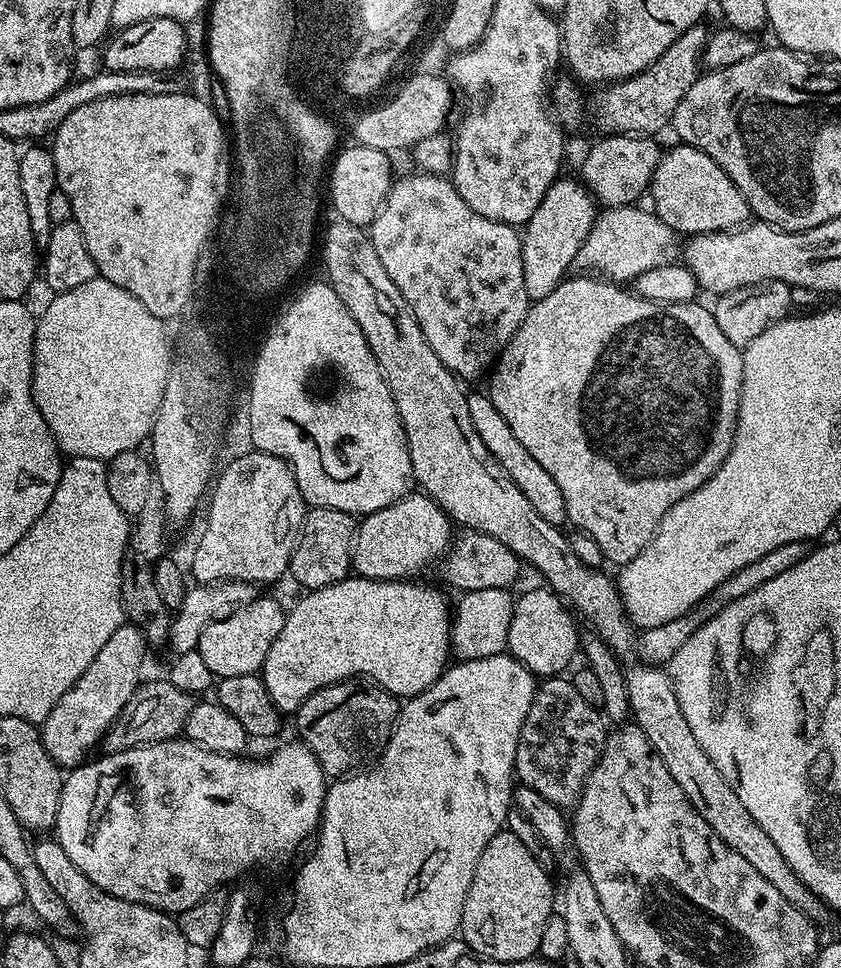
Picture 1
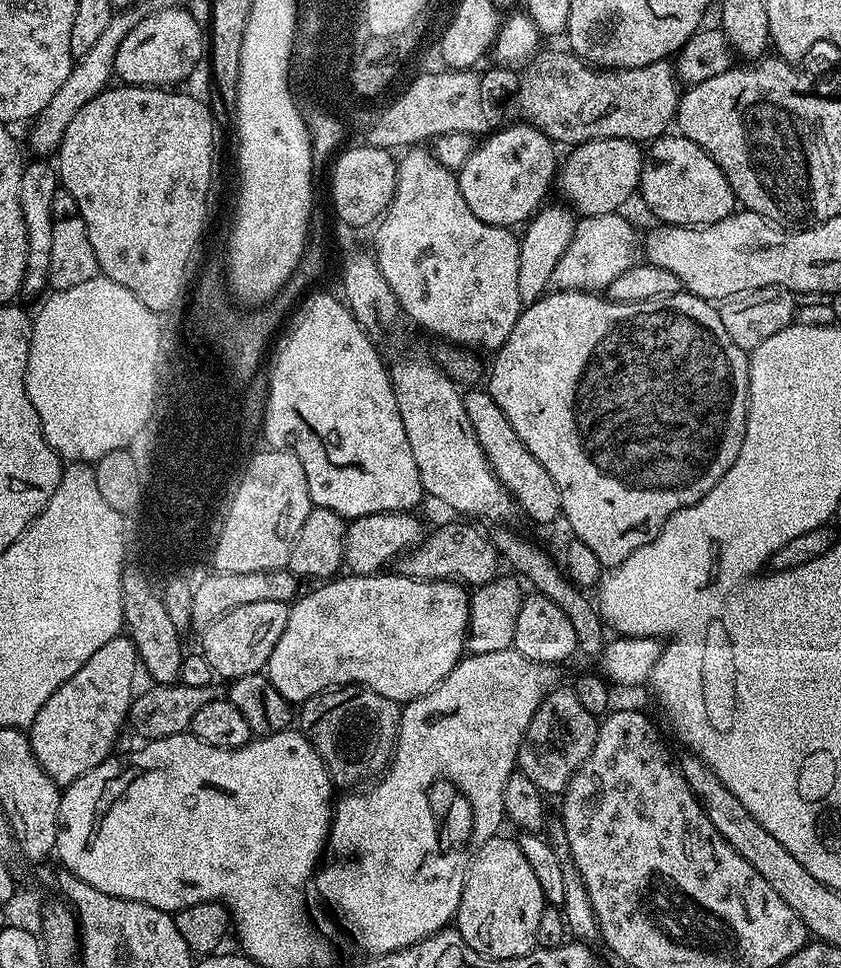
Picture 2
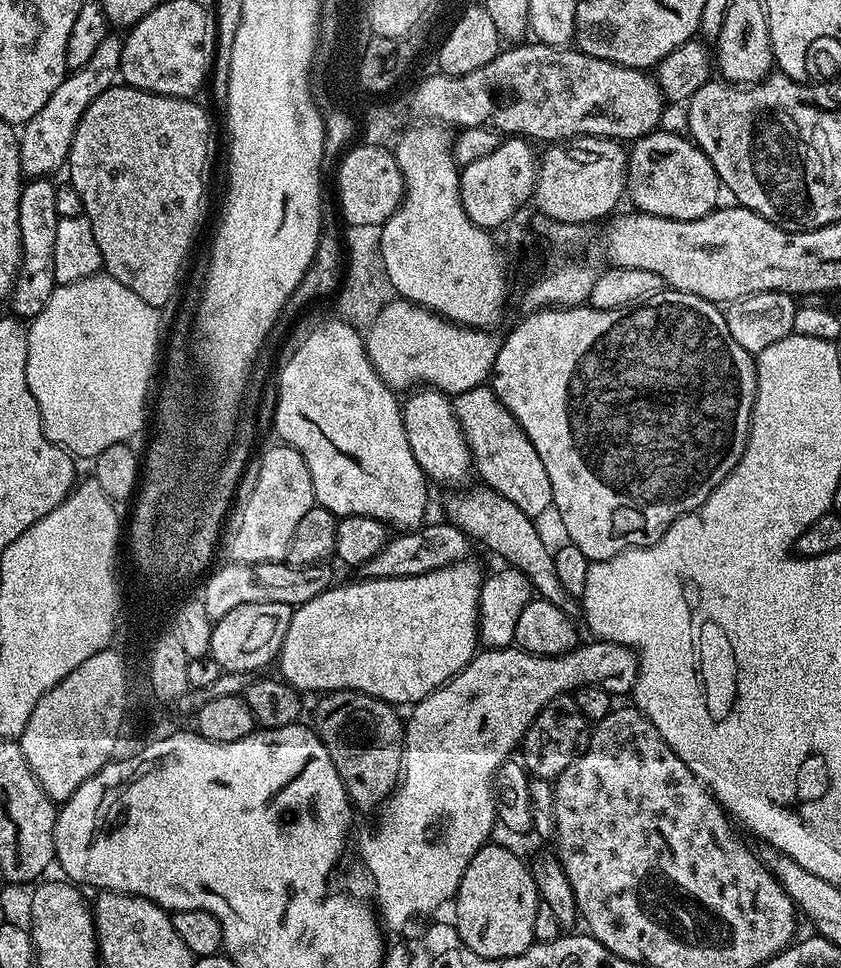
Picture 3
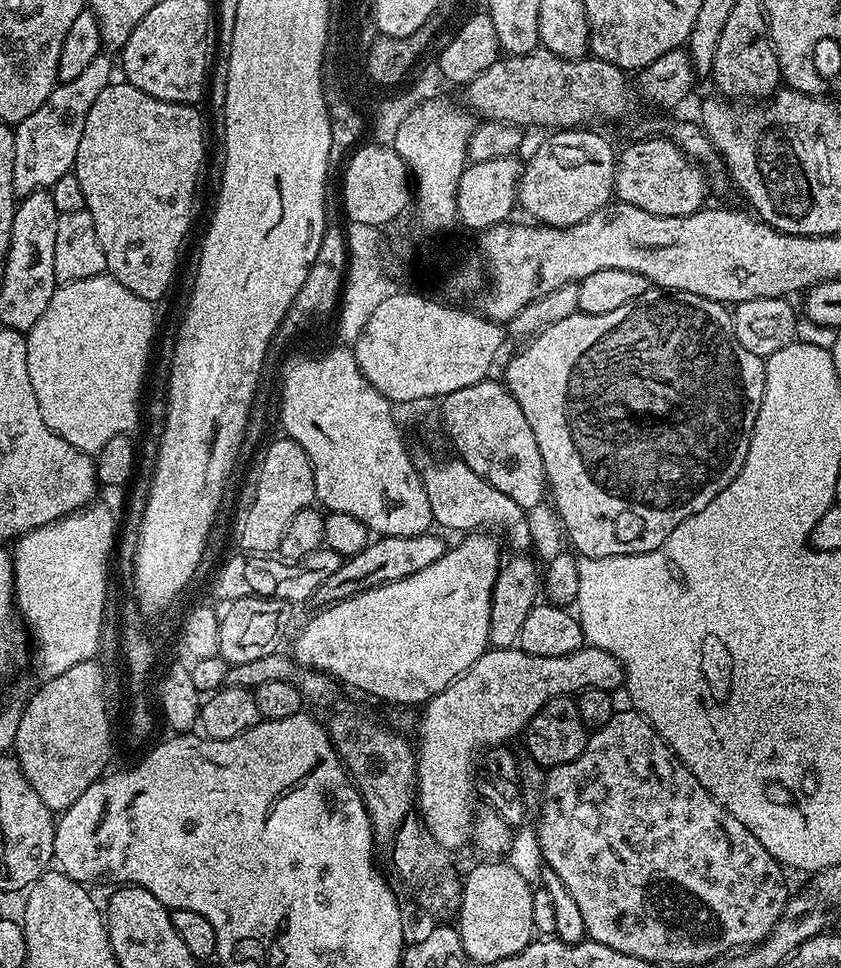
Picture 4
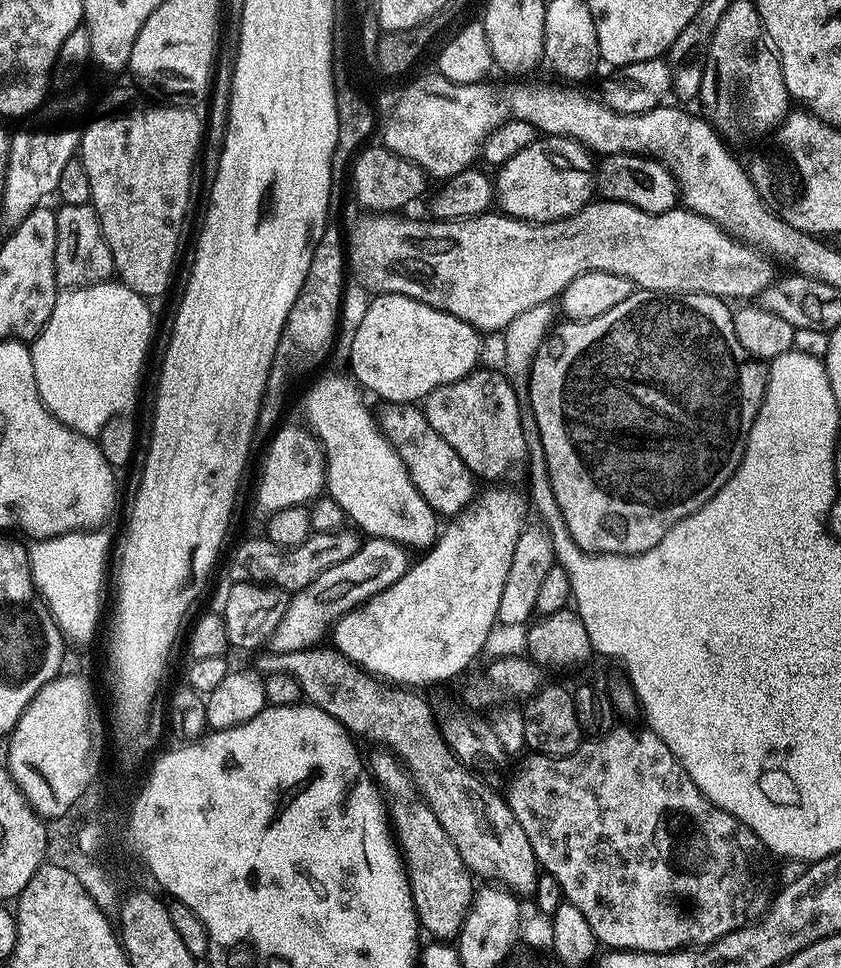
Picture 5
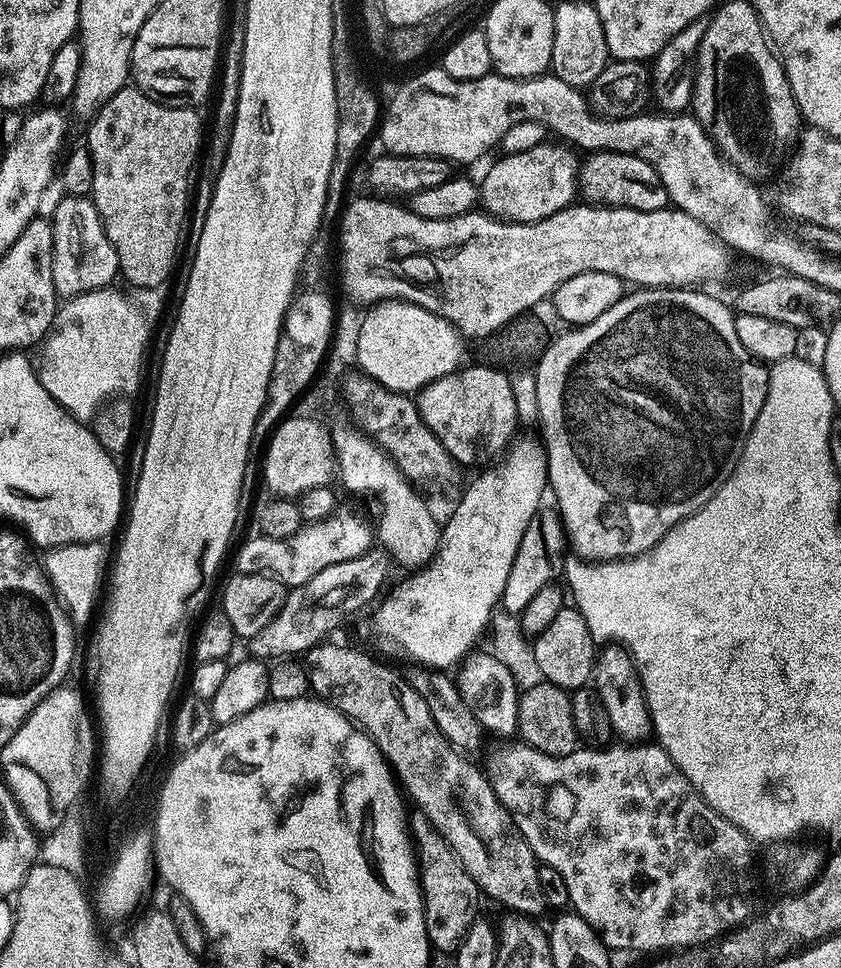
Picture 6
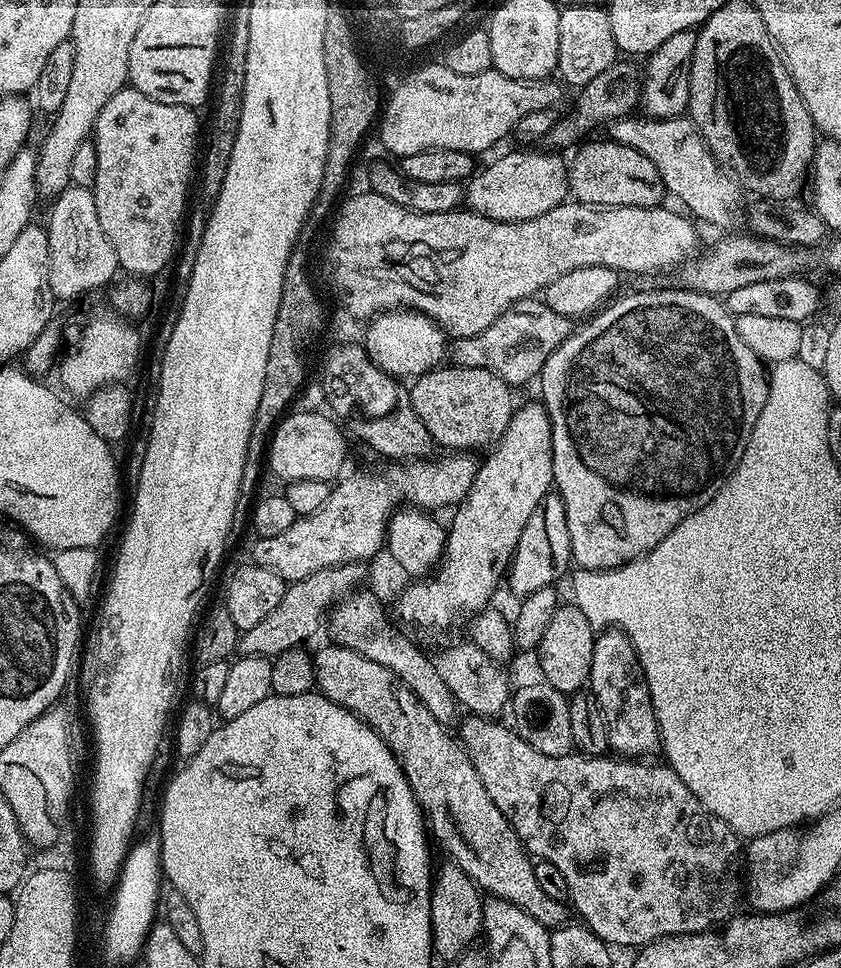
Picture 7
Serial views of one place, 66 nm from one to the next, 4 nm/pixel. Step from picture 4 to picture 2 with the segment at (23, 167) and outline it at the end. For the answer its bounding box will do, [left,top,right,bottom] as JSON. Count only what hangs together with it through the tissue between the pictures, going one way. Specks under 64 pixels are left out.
[28,6,142,157]

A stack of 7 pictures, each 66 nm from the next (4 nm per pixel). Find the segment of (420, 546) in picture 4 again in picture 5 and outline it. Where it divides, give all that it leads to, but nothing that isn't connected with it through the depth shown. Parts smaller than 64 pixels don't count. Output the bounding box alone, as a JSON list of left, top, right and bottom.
[270,536,410,652]

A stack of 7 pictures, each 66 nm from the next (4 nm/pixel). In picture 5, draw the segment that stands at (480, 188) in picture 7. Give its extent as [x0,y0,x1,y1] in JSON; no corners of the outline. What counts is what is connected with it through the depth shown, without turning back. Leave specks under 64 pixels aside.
[494,136,594,224]

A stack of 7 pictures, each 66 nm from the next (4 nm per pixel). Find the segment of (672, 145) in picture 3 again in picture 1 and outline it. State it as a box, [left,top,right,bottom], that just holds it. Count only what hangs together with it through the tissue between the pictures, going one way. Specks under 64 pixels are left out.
[650,143,750,234]

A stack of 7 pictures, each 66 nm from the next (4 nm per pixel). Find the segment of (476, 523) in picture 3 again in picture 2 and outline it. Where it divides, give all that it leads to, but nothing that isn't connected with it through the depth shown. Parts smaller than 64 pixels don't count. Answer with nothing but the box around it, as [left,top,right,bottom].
[490,532,606,657]

